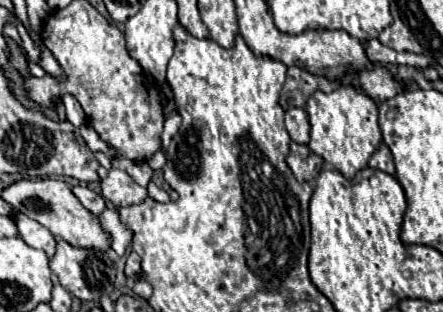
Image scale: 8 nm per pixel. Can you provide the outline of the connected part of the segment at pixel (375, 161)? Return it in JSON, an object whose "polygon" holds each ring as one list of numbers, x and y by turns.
{"polygon":[[385,144,379,146,379,150,371,156,369,160,369,168,377,168,377,170,383,170,387,174,395,174,395,166,393,166,393,158,391,158,391,152,387,150]]}

